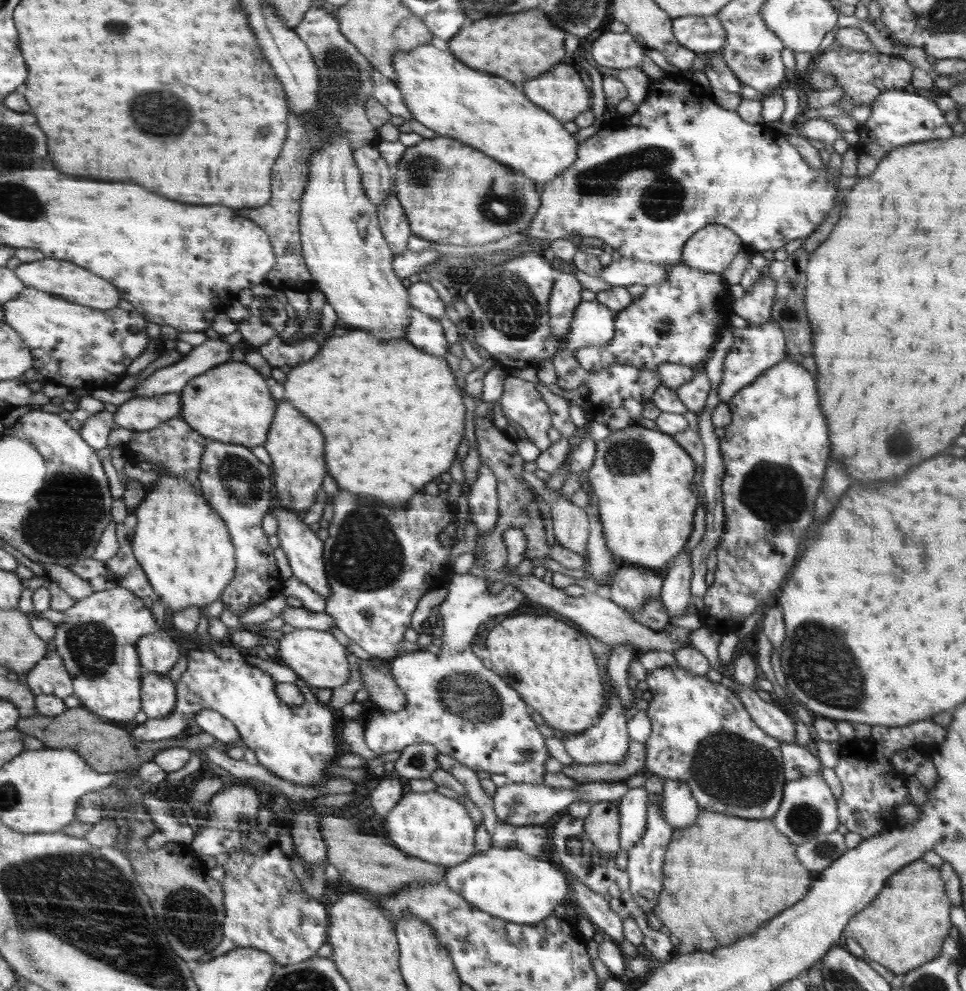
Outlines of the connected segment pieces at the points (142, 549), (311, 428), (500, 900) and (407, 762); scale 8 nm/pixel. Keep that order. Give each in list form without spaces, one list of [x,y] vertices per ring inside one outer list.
[[[161,474],[155,483],[136,514],[139,518],[135,540],[136,556],[143,564],[152,586],[162,595],[171,616],[192,606],[206,608],[218,598],[223,598],[224,591],[236,578],[236,545],[231,528],[216,507],[202,494],[201,487],[195,486],[187,478]]]
[[[283,398],[279,404],[264,444],[275,468],[277,505],[296,512],[308,512],[315,506],[324,480],[328,480],[326,436],[322,436],[320,428],[310,418],[300,414],[294,403]]]
[[[493,846],[486,852],[474,854],[464,863],[449,867],[443,881],[470,904],[516,924],[534,924],[547,919],[568,896],[564,872],[546,862],[546,857],[534,858],[519,848]]]
[[[425,743],[414,744],[401,751],[400,758],[394,765],[394,774],[404,780],[430,779],[432,772],[440,764],[437,757],[440,753],[434,746]]]

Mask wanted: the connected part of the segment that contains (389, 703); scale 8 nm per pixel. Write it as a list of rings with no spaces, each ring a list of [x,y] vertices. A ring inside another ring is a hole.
[[[378,659],[360,660],[360,675],[369,700],[377,707],[398,712],[406,707],[406,698],[393,680],[389,665]]]

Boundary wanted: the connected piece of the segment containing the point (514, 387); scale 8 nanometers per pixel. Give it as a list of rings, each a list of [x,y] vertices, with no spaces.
[[[508,375],[503,382],[503,393],[499,398],[502,406],[502,414],[510,420],[514,420],[522,426],[530,439],[541,451],[548,450],[552,446],[552,440],[548,437],[548,430],[552,428],[552,416],[548,404],[542,399],[536,389],[536,385],[530,381]]]

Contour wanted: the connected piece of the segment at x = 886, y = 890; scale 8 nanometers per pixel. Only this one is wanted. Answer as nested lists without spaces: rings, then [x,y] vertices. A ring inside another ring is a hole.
[[[923,859],[902,868],[888,881],[874,902],[856,914],[846,926],[847,937],[853,938],[866,953],[866,958],[898,974],[931,963],[942,954],[942,942],[948,936],[950,902],[946,898],[940,873]]]

